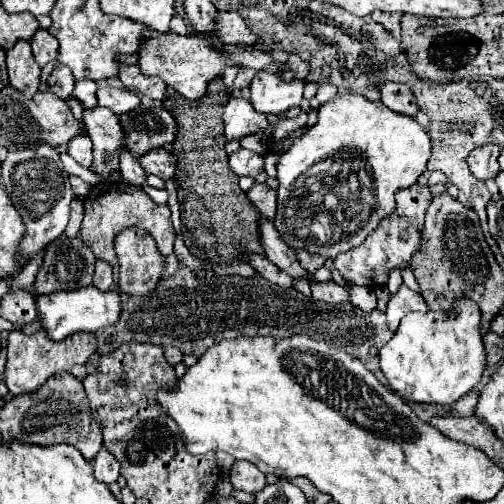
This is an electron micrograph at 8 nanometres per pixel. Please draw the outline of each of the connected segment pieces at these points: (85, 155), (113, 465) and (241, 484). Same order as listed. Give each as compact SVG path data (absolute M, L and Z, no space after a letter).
M76 136L68 142L66 152L84 168L90 168L92 164L92 142L88 140L88 136Z
M102 448L98 452L98 456L94 458L94 472L96 472L96 480L104 482L104 484L112 484L118 480L118 470L120 470L120 464L118 460L106 450Z
M236 462L232 466L230 480L232 480L234 488L244 490L244 492L252 492L252 494L260 492L268 484L266 476L254 464L248 464L248 462Z

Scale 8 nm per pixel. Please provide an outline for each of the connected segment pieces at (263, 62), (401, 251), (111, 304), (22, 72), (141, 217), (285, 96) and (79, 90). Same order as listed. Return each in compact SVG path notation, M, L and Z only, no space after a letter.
M146 32L140 52L138 52L138 68L144 76L158 76L162 78L170 88L174 88L180 96L188 100L200 100L208 94L208 84L216 78L224 76L224 68L238 66L238 68L252 68L252 70L266 70L276 68L280 72L286 70L286 64L276 62L270 54L260 52L252 46L244 48L244 44L212 44L208 40L202 40L198 36L178 36L174 32L158 34L158 32Z
M414 184L412 188L404 188L396 194L396 216L388 216L388 220L382 220L376 232L360 244L360 248L354 248L350 252L342 252L334 260L334 268L342 274L344 280L358 284L358 286L384 286L388 282L388 274L394 268L408 268L412 256L420 250L422 240L422 228L424 228L424 212L430 206L432 194L428 186Z
M86 286L78 290L60 290L44 296L36 296L38 320L42 322L42 330L50 340L64 340L74 332L96 332L98 328L112 326L120 316L120 294L114 290L100 292L96 286Z
M20 40L14 48L6 50L6 66L10 76L10 86L22 92L28 100L34 98L40 86L40 66L32 56L30 42Z
M108 182L100 186L92 186L86 200L84 200L84 220L80 228L80 238L96 252L100 260L106 260L114 266L113 288L118 289L118 262L114 250L114 238L130 226L144 228L152 234L162 254L172 254L174 248L174 228L170 222L170 208L168 204L156 204L140 186L132 186L126 182Z
M258 72L250 84L250 102L254 106L256 112L260 114L284 114L288 108L292 106L300 106L302 100L302 92L304 92L304 82L296 80L296 82L284 82L276 72Z
M88 78L76 80L74 96L84 104L84 108L98 106L98 100L96 100L96 82L94 80L88 80Z

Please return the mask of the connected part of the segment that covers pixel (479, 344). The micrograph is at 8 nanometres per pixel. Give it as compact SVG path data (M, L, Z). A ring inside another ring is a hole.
M460 298L456 312L436 318L432 310L410 312L402 318L394 336L380 350L380 370L390 388L416 404L454 404L470 392L486 368L486 352L480 334L480 310Z

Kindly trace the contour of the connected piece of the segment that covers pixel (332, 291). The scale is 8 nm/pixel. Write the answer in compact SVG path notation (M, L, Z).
M316 282L316 284L312 284L312 296L314 296L314 300L326 302L326 304L350 302L348 290L340 288L336 282Z

